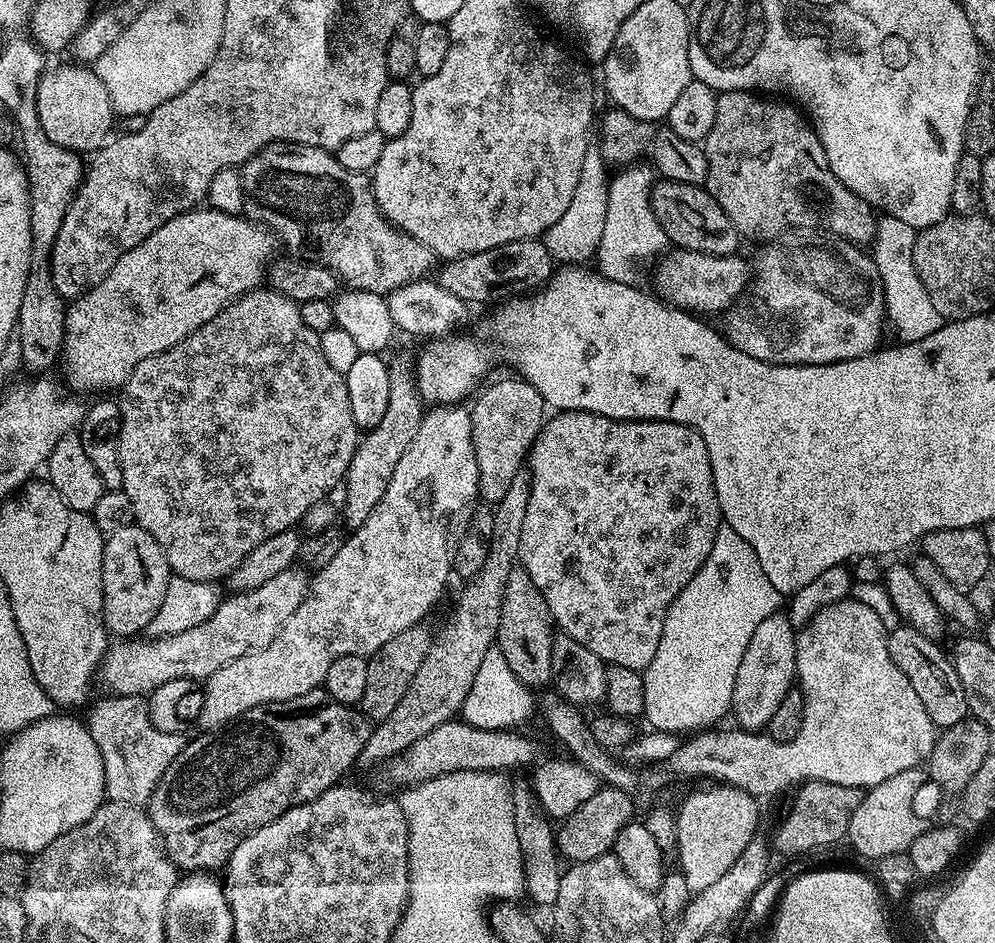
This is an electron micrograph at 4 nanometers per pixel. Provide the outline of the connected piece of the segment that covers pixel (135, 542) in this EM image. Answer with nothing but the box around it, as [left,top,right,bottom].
[100,526,170,638]

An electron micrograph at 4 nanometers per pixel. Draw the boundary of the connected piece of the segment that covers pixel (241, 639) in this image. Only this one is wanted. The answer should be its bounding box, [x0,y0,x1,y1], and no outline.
[98,566,310,698]

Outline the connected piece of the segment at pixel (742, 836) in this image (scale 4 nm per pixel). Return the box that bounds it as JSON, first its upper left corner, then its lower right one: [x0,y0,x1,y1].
[676,784,760,893]

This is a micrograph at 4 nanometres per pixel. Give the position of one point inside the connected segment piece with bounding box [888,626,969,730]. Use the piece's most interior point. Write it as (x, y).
(929, 669)

